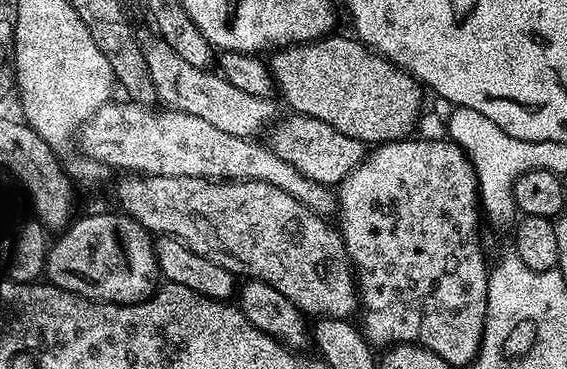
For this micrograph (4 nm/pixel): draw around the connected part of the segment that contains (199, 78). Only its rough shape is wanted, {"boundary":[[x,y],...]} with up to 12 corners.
{"boundary":[[138,36],[167,109],[247,138],[275,123],[273,99]]}

